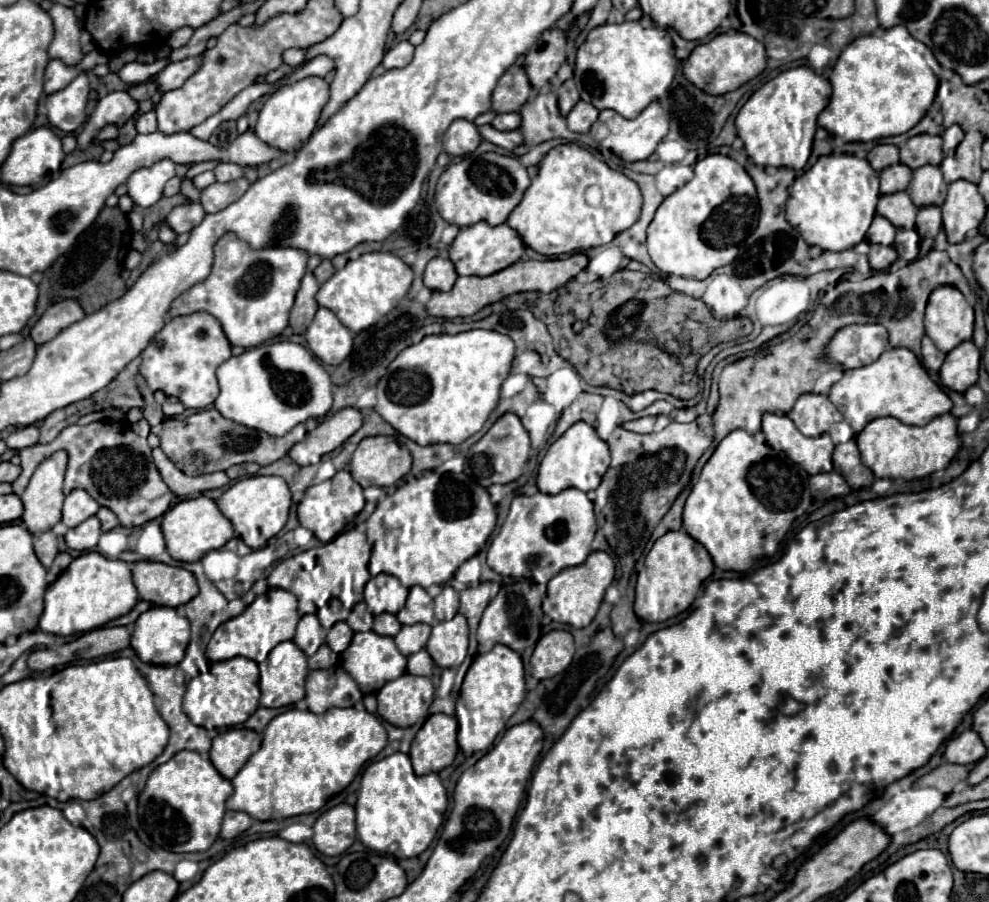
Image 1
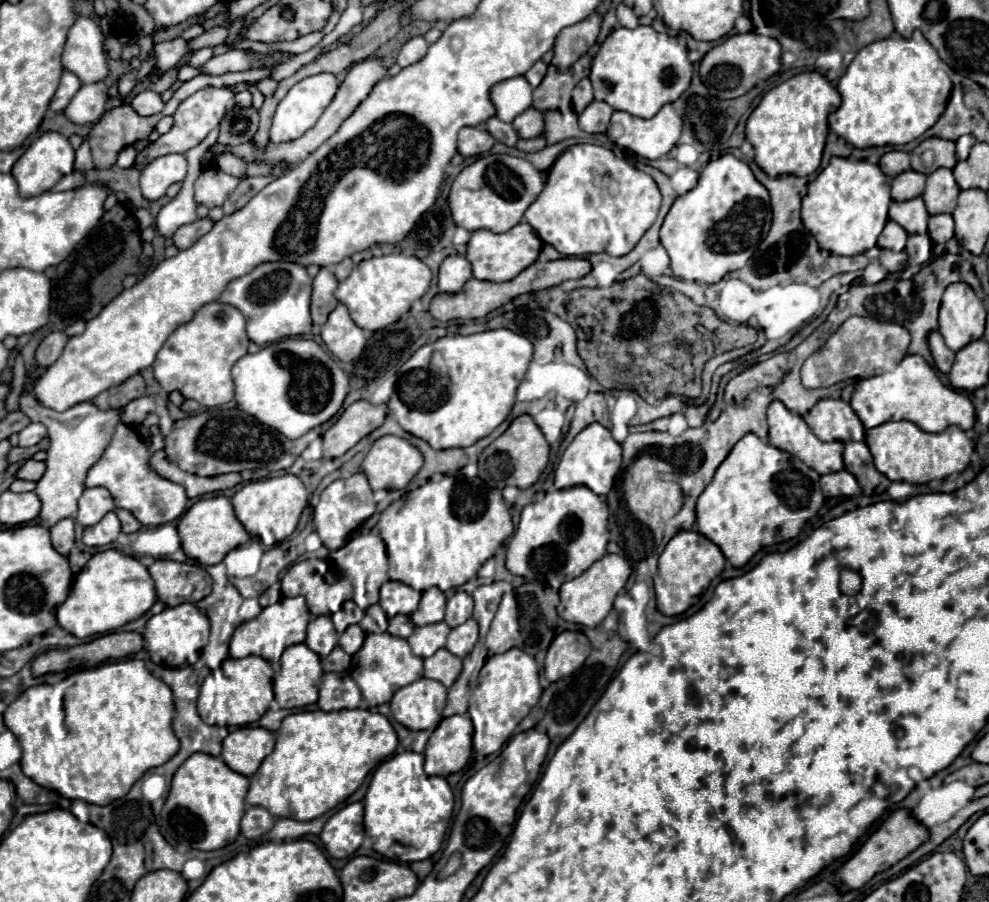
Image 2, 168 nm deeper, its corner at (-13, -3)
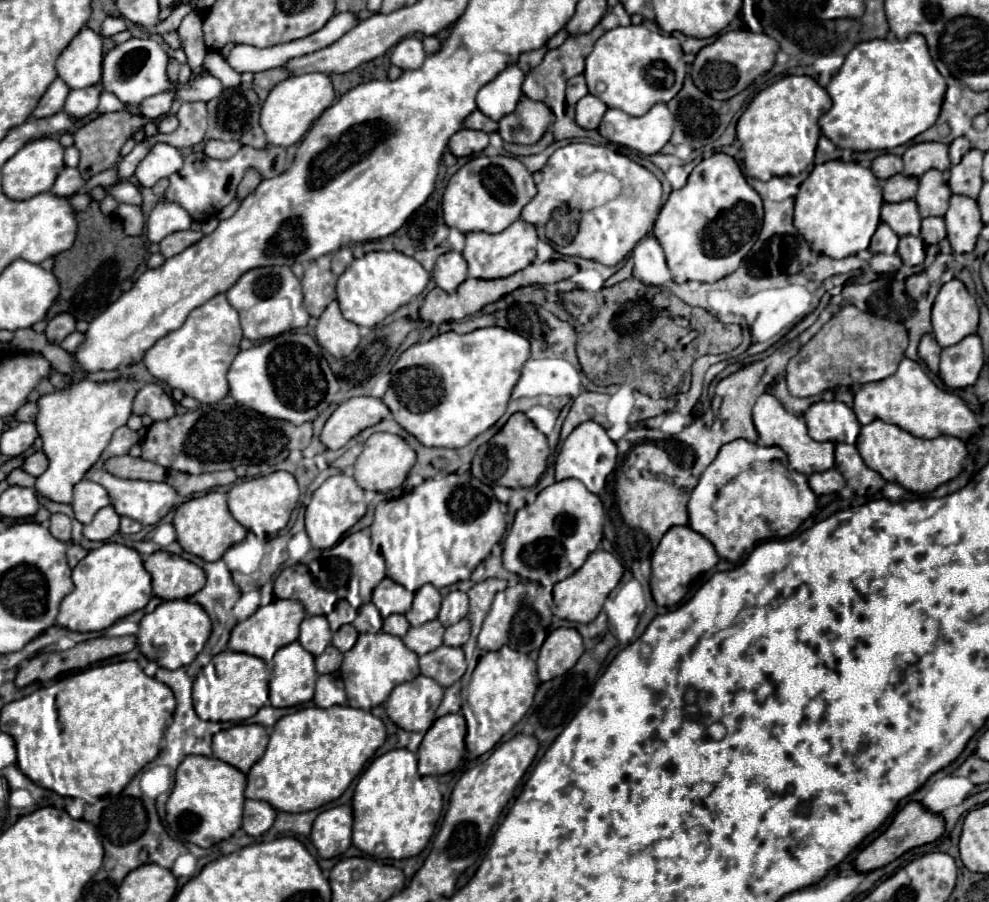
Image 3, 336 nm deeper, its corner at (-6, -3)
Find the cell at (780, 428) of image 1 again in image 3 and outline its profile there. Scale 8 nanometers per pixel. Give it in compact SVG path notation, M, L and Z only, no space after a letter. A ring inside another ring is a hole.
M761 394L757 398L757 404L753 406L753 424L759 432L759 444L761 446L779 446L779 448L783 448L783 452L787 452L787 456L789 456L789 464L797 472L803 472L805 476L811 476L813 472L823 472L823 470L829 470L829 468L835 466L835 460L833 460L835 444L811 440L811 436L807 434L805 420L787 412L775 396Z

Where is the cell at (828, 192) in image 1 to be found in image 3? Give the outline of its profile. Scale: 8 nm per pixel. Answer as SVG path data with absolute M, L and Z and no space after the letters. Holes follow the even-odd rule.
M829 160L825 164L815 166L809 178L799 186L799 194L795 196L794 202L793 223L813 250L827 254L831 258L847 258L861 250L867 250L869 240L879 226L881 204L883 204L881 186L869 168L863 167L858 162Z

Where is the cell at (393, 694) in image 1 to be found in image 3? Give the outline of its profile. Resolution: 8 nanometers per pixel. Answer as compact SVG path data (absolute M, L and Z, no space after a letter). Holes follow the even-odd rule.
M417 676L411 682L399 684L391 692L385 702L385 710L399 728L409 732L427 732L441 700L443 688L427 676Z

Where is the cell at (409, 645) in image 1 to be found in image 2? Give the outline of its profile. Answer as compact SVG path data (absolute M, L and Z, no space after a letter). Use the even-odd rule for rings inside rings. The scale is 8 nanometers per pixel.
M438 622L438 624L416 628L414 634L408 638L408 644L416 656L428 658L436 650L444 648L448 634L450 634L450 628L444 622Z

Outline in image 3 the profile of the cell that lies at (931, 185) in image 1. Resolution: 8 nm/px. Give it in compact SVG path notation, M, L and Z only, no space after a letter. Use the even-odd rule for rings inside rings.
M927 170L919 178L919 192L915 202L919 206L919 214L927 216L945 216L949 206L951 190L947 188L947 178L939 170Z

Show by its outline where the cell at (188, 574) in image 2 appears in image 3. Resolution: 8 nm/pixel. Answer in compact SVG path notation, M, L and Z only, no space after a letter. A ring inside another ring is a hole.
M163 550L145 558L145 570L153 578L153 594L163 600L189 598L205 584L203 570L197 564Z

